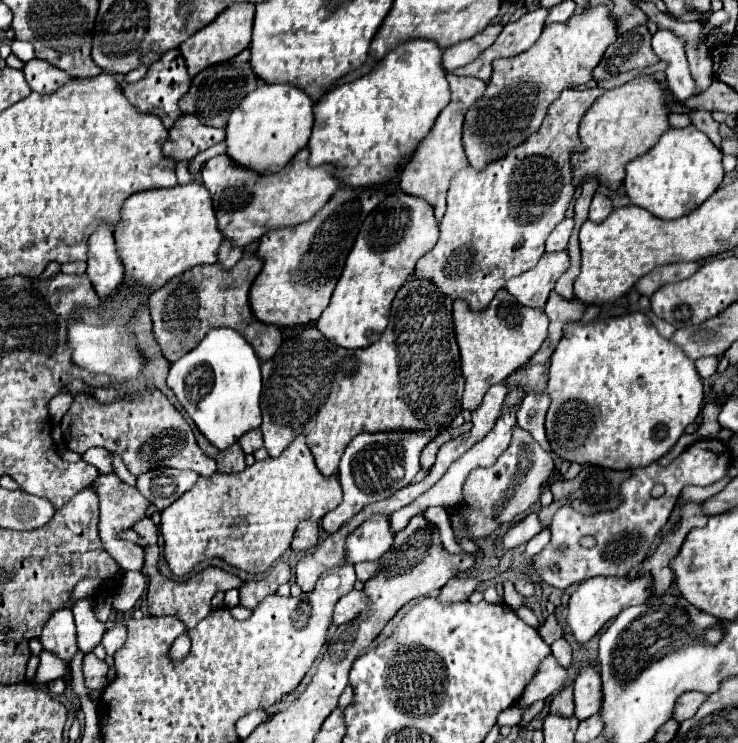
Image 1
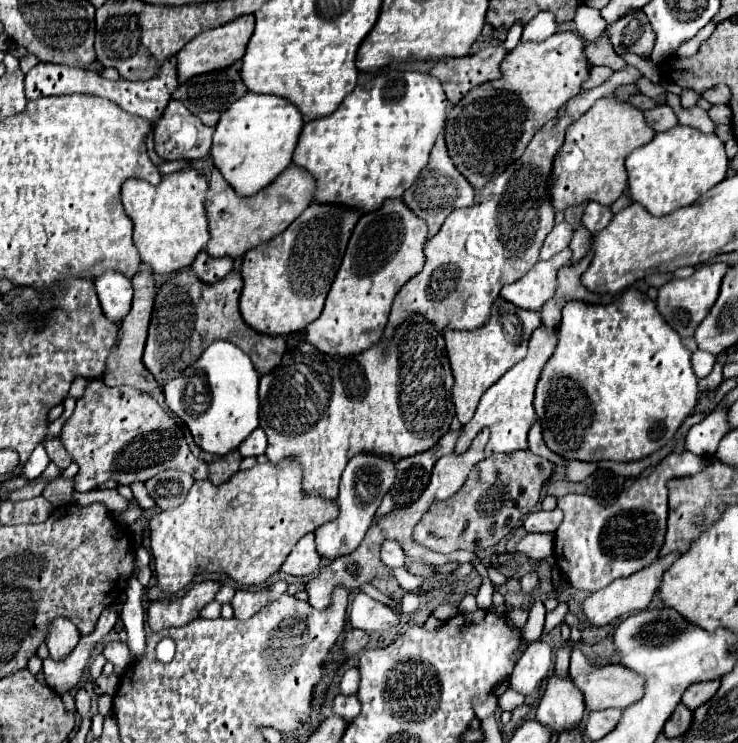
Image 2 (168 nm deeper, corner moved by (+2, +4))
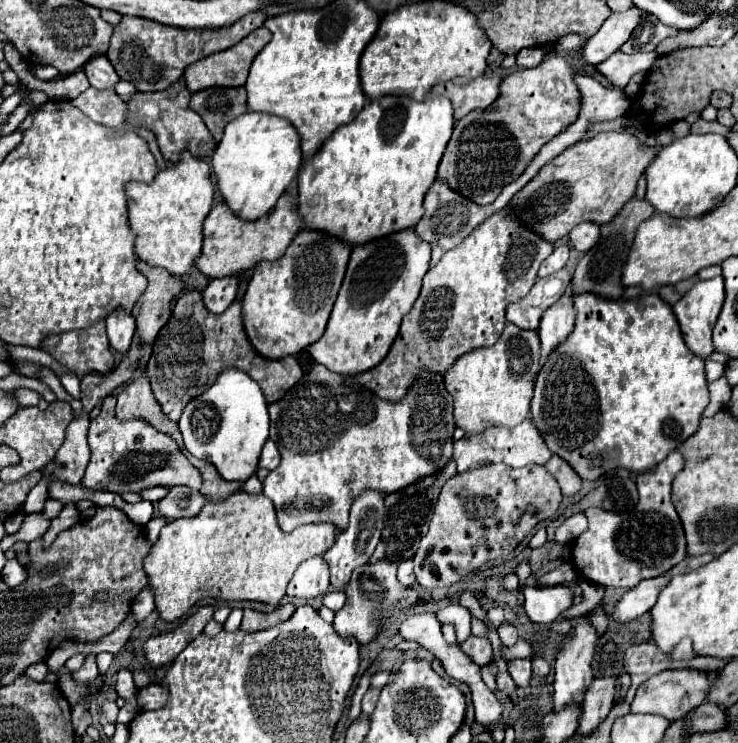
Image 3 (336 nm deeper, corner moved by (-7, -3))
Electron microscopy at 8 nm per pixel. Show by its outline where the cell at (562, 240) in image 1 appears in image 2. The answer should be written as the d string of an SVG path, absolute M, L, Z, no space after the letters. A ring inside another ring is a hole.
M567 222L557 224L557 226L549 232L549 236L545 238L545 244L543 244L543 248L541 248L539 260L549 260L549 258L555 256L557 252L561 252L565 246L569 246L571 236L573 236L571 224L567 224Z

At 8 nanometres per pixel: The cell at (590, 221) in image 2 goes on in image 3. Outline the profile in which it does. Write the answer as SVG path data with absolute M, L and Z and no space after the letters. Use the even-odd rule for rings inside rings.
M584 221L580 225L576 225L572 231L570 231L570 243L574 249L578 251L588 251L590 247L594 247L600 239L600 225L598 223L592 223L592 221Z

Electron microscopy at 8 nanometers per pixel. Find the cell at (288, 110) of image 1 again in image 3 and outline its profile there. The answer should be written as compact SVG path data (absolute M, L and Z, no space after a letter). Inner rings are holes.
M246 111L232 119L212 155L216 185L226 205L242 219L258 219L266 215L292 183L300 165L300 135L294 125L278 115L256 111Z

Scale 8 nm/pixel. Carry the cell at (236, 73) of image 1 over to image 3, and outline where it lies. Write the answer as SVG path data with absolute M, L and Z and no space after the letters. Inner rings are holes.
M210 87L192 95L190 109L196 111L216 141L222 139L222 131L230 119L236 119L248 111L244 87Z

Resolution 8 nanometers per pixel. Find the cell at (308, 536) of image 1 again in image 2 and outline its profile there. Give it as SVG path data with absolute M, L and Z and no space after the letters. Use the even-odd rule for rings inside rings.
M307 534L295 544L281 570L289 576L309 576L319 570L319 564L321 564L321 556L317 556L313 534Z

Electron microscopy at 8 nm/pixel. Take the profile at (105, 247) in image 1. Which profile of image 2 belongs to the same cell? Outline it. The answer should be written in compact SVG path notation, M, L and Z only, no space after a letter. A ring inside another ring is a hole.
M107 270L103 276L95 280L95 290L105 318L119 324L129 314L131 308L133 298L131 280L119 272Z

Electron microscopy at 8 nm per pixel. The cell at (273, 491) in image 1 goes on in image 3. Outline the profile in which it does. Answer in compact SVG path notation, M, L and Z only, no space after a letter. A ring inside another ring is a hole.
M238 491L230 499L218 503L206 503L196 517L176 519L162 527L158 543L146 557L144 569L148 573L150 587L156 595L156 609L166 621L176 621L192 605L206 597L218 597L224 601L262 601L276 605L286 595L286 585L292 579L298 565L314 555L324 555L334 543L338 529L332 523L300 525L290 533L284 533L278 525L274 503L264 493Z

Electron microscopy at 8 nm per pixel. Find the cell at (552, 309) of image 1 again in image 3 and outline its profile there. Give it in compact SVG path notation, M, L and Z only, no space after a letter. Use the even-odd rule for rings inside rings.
M636 197L632 201L626 203L626 207L616 215L616 219L612 219L610 223L602 225L602 237L598 241L598 245L594 245L578 263L576 271L574 271L574 279L572 279L572 287L574 287L574 295L582 295L582 293L594 293L598 297L604 299L618 299L624 291L624 287L620 285L620 271L622 271L622 263L626 261L626 255L630 251L630 243L634 237L634 231L638 227L638 223L642 223L644 219L648 219L650 215L654 215L654 207L650 207L650 203L646 201L638 201Z

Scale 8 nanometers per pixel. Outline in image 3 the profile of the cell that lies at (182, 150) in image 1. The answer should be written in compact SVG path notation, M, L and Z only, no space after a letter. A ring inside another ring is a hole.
M180 79L178 83L170 85L164 91L136 93L128 103L128 121L132 125L144 125L156 133L162 157L166 159L168 165L176 165L184 151L190 151L194 157L208 157L216 149L216 141L212 139L200 115L188 107L188 99L190 91L186 89L186 83Z

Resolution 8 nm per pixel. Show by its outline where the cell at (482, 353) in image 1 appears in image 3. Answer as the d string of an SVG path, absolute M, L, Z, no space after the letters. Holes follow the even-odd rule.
M508 323L500 339L492 347L472 349L460 355L450 371L446 371L444 383L454 397L454 423L464 429L466 435L482 433L490 423L502 423L514 427L526 419L532 399L532 379L538 371L540 339L536 331L520 329Z

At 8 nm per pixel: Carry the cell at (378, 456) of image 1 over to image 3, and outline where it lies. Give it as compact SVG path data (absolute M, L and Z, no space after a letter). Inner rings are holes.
M366 489L362 491L354 503L352 503L352 509L350 509L350 523L346 527L346 531L340 531L334 545L324 553L324 559L328 561L328 567L330 567L330 583L336 587L336 589L342 589L348 579L350 579L350 573L368 563L378 541L380 541L380 533L384 529L384 517L386 517L386 505L384 505L384 499L386 495L382 495L380 491L376 489Z

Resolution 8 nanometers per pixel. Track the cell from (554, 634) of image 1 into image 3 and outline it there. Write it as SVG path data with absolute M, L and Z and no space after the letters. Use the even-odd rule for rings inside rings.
M662 671L654 677L650 677L648 681L644 681L634 695L634 701L630 705L632 713L652 713L652 715L662 715L668 721L676 721L676 719L684 719L688 711L692 711L694 707L702 705L706 701L706 687L710 687L712 679L710 675L702 673L702 671Z

